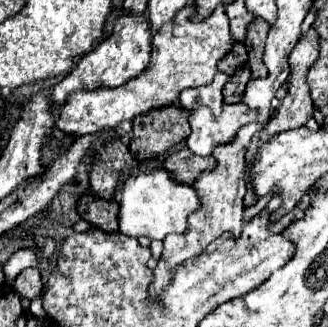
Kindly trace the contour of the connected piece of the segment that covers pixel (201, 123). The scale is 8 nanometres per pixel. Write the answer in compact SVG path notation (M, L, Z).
M244 102L238 104L224 104L220 116L212 116L202 108L196 108L190 114L190 126L192 134L186 140L188 148L198 154L206 156L212 154L216 146L228 144L234 140L236 132L258 118L256 110L250 110Z

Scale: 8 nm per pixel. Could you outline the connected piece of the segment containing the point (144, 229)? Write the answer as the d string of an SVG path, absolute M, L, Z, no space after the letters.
M154 170L150 174L136 174L130 176L122 190L120 200L120 232L126 236L146 236L150 240L164 240L168 234L178 232L184 234L188 226L188 216L198 210L200 198L192 186L182 182L174 182L166 170Z

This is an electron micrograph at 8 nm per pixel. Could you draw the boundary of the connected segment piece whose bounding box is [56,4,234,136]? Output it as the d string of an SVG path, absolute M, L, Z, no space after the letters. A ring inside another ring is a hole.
M184 6L172 22L162 26L162 30L152 38L152 56L150 66L134 80L126 82L126 86L106 88L106 90L80 90L70 94L66 104L60 110L60 118L56 126L72 136L96 134L104 128L116 128L124 120L132 120L138 114L146 114L154 108L170 106L178 100L180 92L186 88L196 88L210 84L214 74L218 72L218 62L230 52L234 46L234 38L230 34L226 8L218 6L214 14L204 20L194 20L198 8Z

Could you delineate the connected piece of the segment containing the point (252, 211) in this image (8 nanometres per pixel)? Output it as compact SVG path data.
M274 190L270 192L270 194L266 194L266 196L262 196L260 200L258 200L258 204L256 206L252 206L252 208L248 208L246 212L244 212L244 220L250 220L250 218L254 218L256 214L260 214L264 208L266 208L266 204L270 202L270 198L274 196Z

